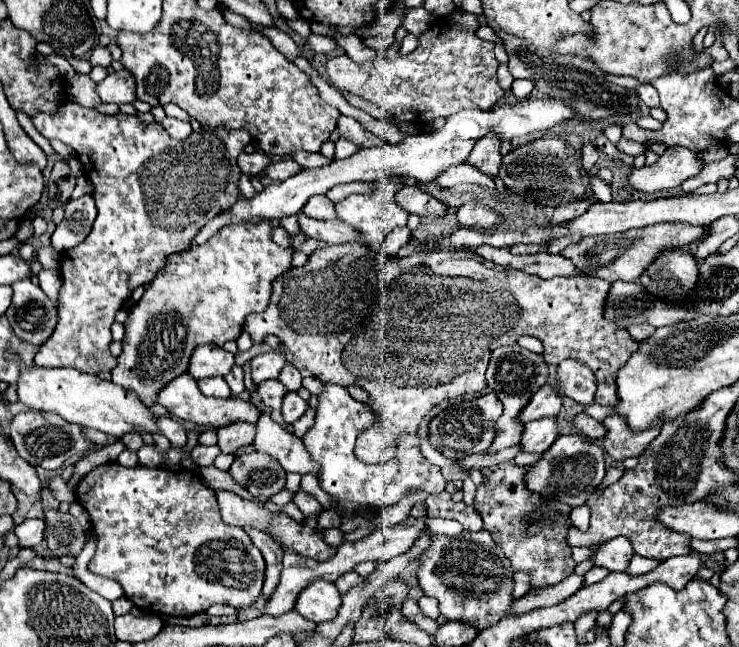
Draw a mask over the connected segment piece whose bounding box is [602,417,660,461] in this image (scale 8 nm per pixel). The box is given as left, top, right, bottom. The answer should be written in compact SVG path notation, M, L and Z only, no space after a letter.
M622 417L606 419L604 427L606 435L602 447L610 457L616 457L616 461L624 461L626 457L638 457L648 445L648 441L652 441L660 431L660 427L652 427L644 433L632 433Z

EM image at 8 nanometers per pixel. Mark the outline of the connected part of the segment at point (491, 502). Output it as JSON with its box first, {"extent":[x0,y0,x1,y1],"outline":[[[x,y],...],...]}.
{"extent":[474,463,576,587],"outline":[[[502,463],[502,465],[490,467],[490,469],[492,469],[492,473],[488,475],[486,485],[476,489],[476,503],[474,503],[476,511],[484,519],[484,529],[488,529],[492,533],[492,537],[502,547],[506,557],[512,561],[512,567],[516,571],[524,571],[524,573],[532,575],[532,587],[548,587],[548,585],[556,585],[556,583],[564,581],[568,575],[572,575],[572,571],[576,567],[576,563],[570,555],[570,547],[566,545],[566,531],[568,531],[568,527],[572,527],[572,521],[568,519],[572,509],[564,503],[550,503],[554,513],[550,513],[548,519],[540,517],[538,521],[544,525],[542,531],[538,535],[528,537],[526,527],[530,523],[526,523],[524,519],[528,519],[528,515],[532,511],[542,513],[538,509],[538,505],[548,503],[548,501],[542,499],[538,493],[528,493],[528,489],[524,485],[526,467]]]}

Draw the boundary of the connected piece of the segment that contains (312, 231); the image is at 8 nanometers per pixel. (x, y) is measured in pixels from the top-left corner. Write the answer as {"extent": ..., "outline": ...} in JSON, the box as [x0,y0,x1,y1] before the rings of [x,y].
{"extent":[298,213,360,243],"outline":[[[298,213],[298,223],[300,223],[300,229],[308,237],[324,241],[324,243],[352,243],[352,241],[360,243],[356,229],[352,229],[350,225],[338,219],[336,221],[312,221],[308,215]]]}

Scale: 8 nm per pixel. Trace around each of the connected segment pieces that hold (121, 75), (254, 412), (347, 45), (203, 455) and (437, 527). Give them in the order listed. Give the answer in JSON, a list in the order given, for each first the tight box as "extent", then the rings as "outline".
[{"extent":[96,69,136,103],"outline":[[[116,69],[96,85],[96,93],[102,103],[132,103],[136,99],[134,77],[126,69]]]},{"extent":[158,373,260,427],"outline":[[[182,373],[182,377],[172,379],[164,389],[160,389],[158,393],[158,403],[162,407],[166,407],[170,411],[172,417],[184,419],[184,421],[192,421],[196,425],[212,425],[212,427],[224,427],[230,425],[234,421],[248,421],[248,423],[256,423],[260,417],[258,407],[254,407],[250,401],[242,401],[242,399],[208,399],[206,395],[202,395],[202,391],[198,389],[198,383],[188,375]]]},{"extent":[336,35,378,63],"outline":[[[346,35],[346,37],[336,37],[338,45],[348,53],[348,57],[354,63],[368,63],[378,57],[378,51],[372,47],[366,47],[358,35]]]},{"extent":[192,445,220,467],"outline":[[[196,445],[192,451],[192,461],[200,467],[208,467],[214,463],[214,459],[220,455],[220,449],[214,447],[204,447],[204,445]]]},{"extent":[414,513,463,536],"outline":[[[425,513],[424,515],[422,515],[422,517],[414,517],[414,518],[425,519],[429,530],[435,534],[453,536],[460,534],[463,531],[462,525],[456,520],[429,518]]]}]

